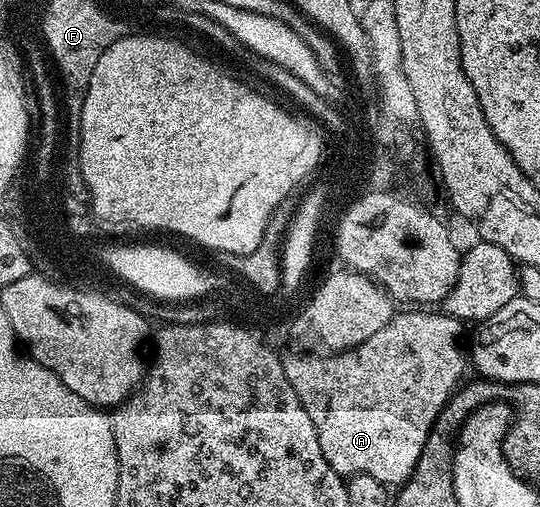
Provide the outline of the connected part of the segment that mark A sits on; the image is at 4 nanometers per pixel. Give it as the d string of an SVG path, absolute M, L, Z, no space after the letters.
M398 311L395 312L394 318L388 324L380 327L380 331L376 331L376 335L364 339L362 343L354 345L350 349L343 349L341 353L315 355L310 351L297 351L298 353L292 354L290 358L287 356L283 360L284 375L288 379L288 383L292 383L292 391L296 391L300 403L304 403L304 411L308 411L308 419L312 419L312 427L316 427L316 439L320 439L320 451L324 451L324 459L328 459L332 471L336 471L344 479L354 477L357 473L372 475L372 479L380 479L380 483L384 483L388 487L401 487L410 478L420 459L420 451L424 451L424 443L432 431L432 423L449 401L451 393L459 388L460 382L463 380L462 372L465 371L466 365L468 369L467 354L464 352L463 346L462 349L458 346L458 340L462 337L462 329L464 329L463 322L442 311L439 313L402 313L402 311Z

